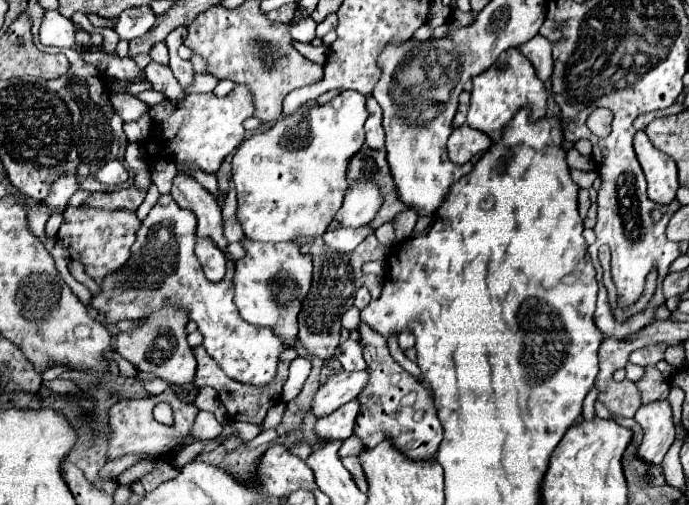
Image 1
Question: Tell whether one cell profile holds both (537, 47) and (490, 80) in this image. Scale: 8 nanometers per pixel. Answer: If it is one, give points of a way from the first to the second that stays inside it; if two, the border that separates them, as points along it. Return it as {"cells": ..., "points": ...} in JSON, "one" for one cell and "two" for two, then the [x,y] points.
{"cells":"two","points":[[518,49],[521,55],[525,56],[526,60],[529,60],[529,63],[533,65],[537,77],[544,83]]}

